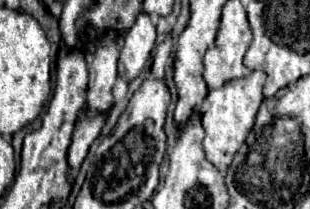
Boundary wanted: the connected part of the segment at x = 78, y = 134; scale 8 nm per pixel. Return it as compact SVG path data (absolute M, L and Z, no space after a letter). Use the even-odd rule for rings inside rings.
M82 114L82 116L78 118L78 122L76 122L76 130L74 130L74 136L72 136L72 144L70 144L70 150L68 150L70 180L78 174L80 164L82 164L82 160L86 158L90 144L98 138L102 126L104 126L104 116L88 118L86 114Z

